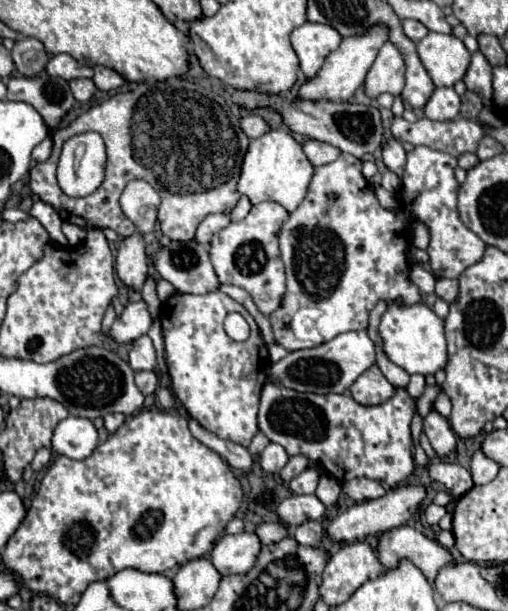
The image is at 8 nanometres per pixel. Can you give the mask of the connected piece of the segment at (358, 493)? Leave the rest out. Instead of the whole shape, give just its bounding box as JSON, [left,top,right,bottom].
[343,477,387,503]

